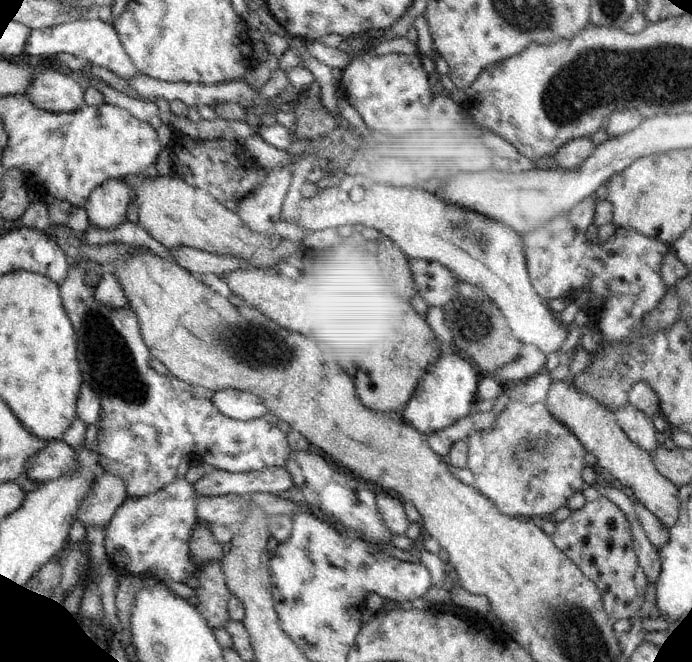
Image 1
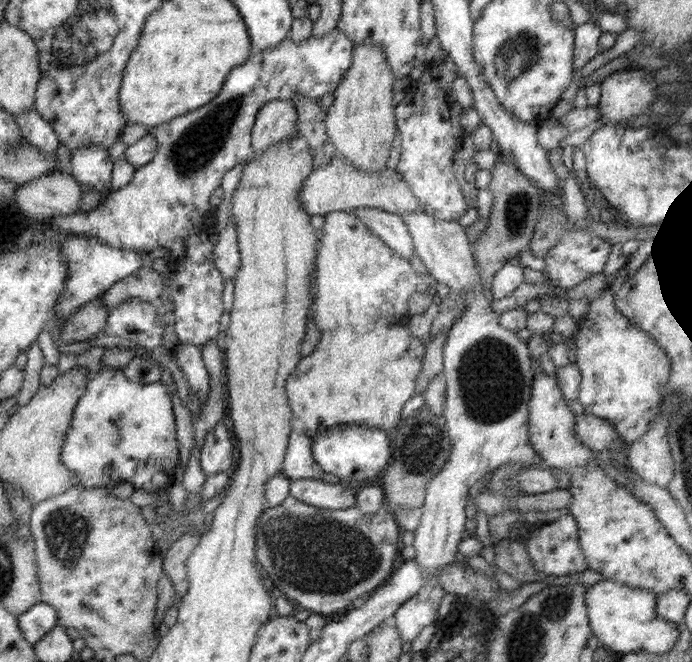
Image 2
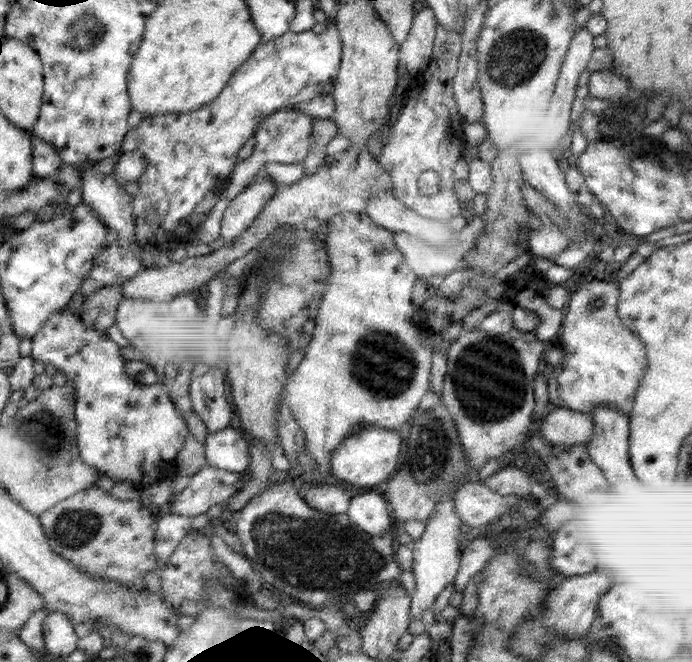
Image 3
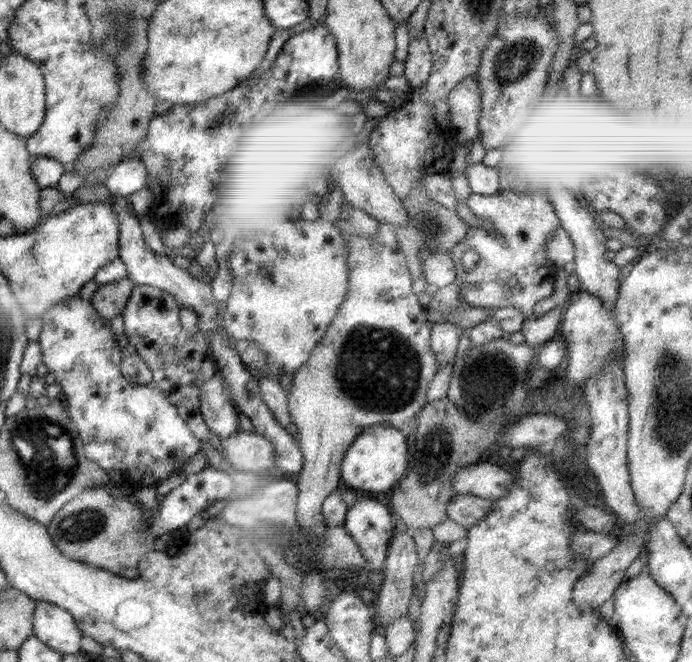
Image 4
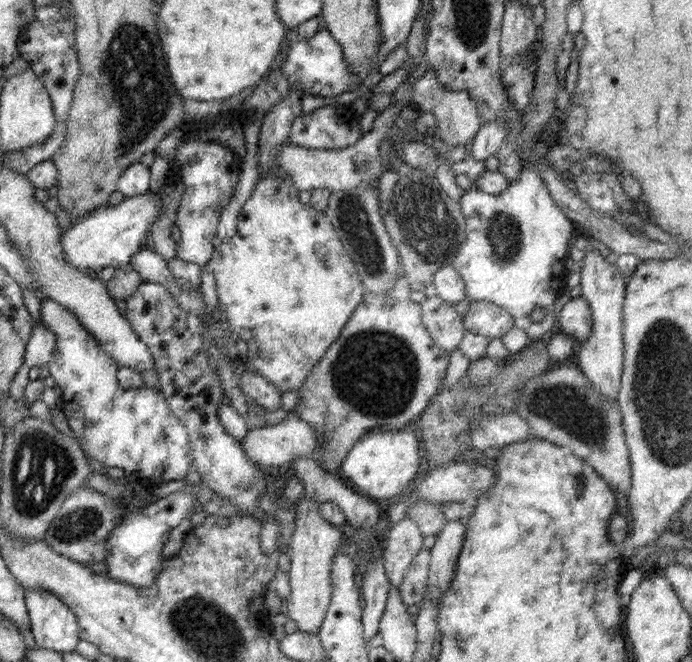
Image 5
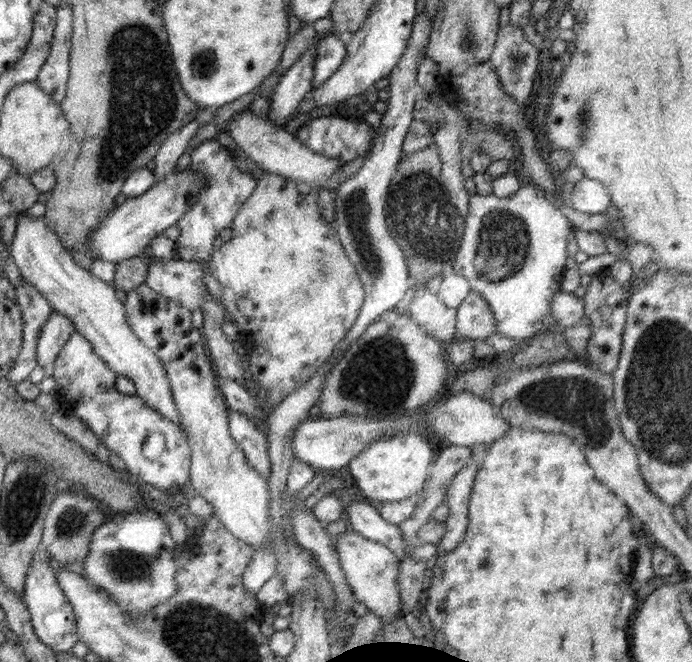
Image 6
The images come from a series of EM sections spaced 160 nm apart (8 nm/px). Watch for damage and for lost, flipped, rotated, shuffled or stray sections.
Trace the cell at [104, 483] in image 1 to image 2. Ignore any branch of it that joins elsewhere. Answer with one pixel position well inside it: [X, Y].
[58, 194]

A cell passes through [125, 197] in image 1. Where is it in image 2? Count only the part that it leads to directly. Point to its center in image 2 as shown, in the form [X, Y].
[167, 205]

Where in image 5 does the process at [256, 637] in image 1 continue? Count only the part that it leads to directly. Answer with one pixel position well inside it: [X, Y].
[42, 467]

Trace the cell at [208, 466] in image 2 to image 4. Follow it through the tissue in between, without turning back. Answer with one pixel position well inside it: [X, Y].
[247, 451]

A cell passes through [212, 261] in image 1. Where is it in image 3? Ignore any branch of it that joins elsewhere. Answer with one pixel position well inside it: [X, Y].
[428, 262]

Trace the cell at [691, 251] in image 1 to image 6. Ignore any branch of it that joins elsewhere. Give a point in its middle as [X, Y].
[662, 644]

